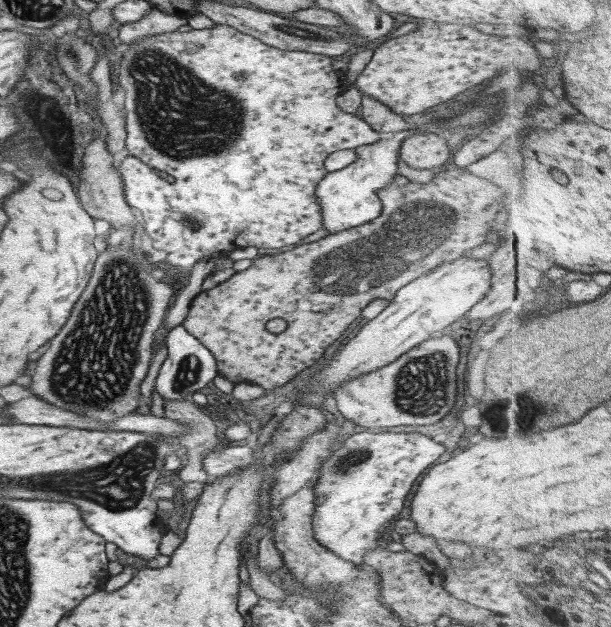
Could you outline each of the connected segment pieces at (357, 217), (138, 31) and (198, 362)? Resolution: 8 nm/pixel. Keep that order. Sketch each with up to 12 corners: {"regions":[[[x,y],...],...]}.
{"regions":[[[401,141],[355,147],[349,166],[315,187],[322,228],[333,234],[378,217],[376,192],[397,172]],[[153,8],[117,38],[130,45],[146,36],[175,31],[186,18]],[[182,325],[164,340],[155,378],[163,401],[188,398],[217,376],[215,358]]]}

